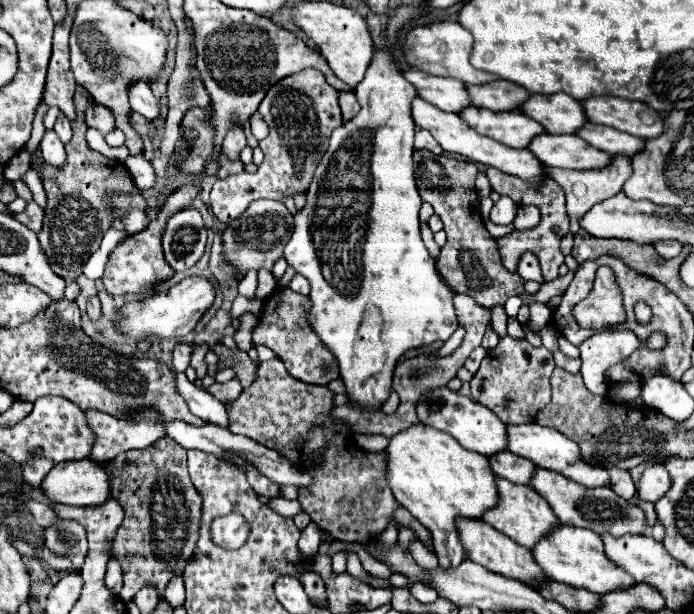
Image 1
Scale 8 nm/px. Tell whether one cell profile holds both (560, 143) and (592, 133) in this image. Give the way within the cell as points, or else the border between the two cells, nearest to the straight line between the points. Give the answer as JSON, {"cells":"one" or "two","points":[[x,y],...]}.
{"cells":"two","points":[[575,133],[576,136],[579,136],[582,140],[588,142],[590,146],[593,146],[594,148],[601,150],[602,152],[608,153],[611,157]]}

